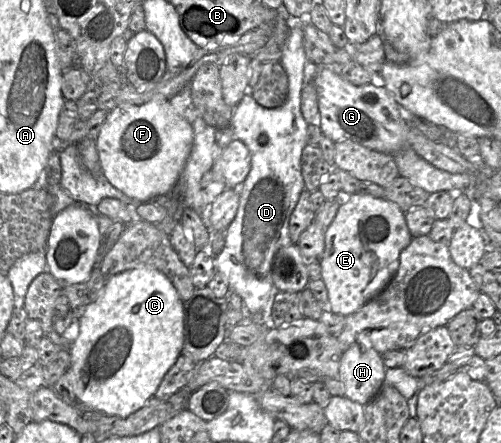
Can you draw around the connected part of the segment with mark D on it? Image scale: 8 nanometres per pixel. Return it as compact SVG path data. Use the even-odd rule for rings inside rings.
M303 21L291 29L286 39L279 61L288 77L288 96L286 102L274 109L259 105L248 92L234 108L230 124L234 138L242 141L251 154L251 167L247 177L239 188L239 205L235 218L225 231L225 244L220 254L214 257L215 271L224 276L228 287L237 293L251 314L261 312L271 296L277 292L271 277L271 266L276 252L292 244L289 237L289 218L295 208L301 192L306 189L301 174L301 155L306 144L308 124L301 113L301 94L304 86L304 68L310 62L304 50ZM260 135L267 135L265 145L258 143Z

